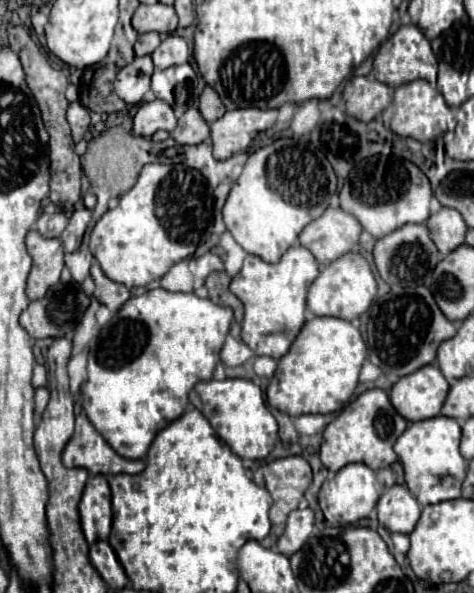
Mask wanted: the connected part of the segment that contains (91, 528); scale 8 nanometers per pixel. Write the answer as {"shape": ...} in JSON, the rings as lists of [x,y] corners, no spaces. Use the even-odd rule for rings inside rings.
{"shape":[[[105,475],[89,477],[79,503],[81,527],[87,543],[107,539],[111,531],[111,489]]]}

